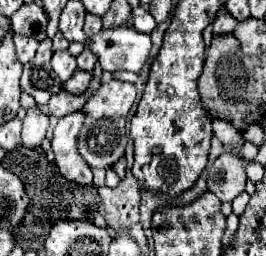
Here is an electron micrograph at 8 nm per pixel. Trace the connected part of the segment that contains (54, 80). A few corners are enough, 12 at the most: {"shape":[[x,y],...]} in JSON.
{"shape":[[46,37],[24,65],[22,91],[46,105],[62,83],[50,67]]}

